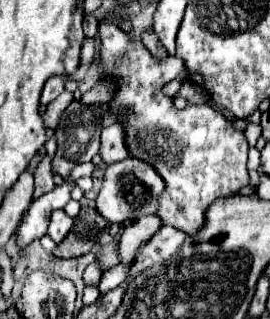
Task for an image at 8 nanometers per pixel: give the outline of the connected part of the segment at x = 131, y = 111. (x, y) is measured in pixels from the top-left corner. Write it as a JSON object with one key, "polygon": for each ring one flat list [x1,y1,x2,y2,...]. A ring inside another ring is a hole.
{"polygon":[[99,23,99,37,101,37,101,49,99,49,99,79,109,79,115,87,113,97,109,101,109,111,113,115,125,113,127,119,121,121,125,125,125,145,129,145,129,157,149,161,165,181,165,191,159,197,159,207,155,215,161,219,163,225,181,229,187,235,195,235,203,221,207,207,219,199,235,195,239,187,249,185,247,175,247,137,245,129,233,127,219,111,203,105,191,105,183,111,175,109,173,97,167,97,161,89,165,83,169,83,173,77,185,77,185,65,179,57,165,57,155,59,149,49,139,39,129,39,123,29,119,29,115,23]]}

